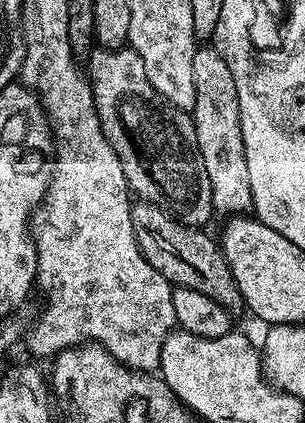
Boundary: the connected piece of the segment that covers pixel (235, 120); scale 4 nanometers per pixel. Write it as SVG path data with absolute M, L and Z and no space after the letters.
M203 44L196 49L193 56L193 88L195 89L195 108L193 117L195 120L195 131L197 132L197 144L201 156L205 160L205 173L209 175L209 188L211 189L211 204L216 215L243 216L251 210L253 204L253 188L249 188L249 164L245 164L245 144L241 140L241 112L239 111L239 97L237 96L237 84L233 80L233 72L229 70L229 64L225 64L225 56L217 52L214 45Z

